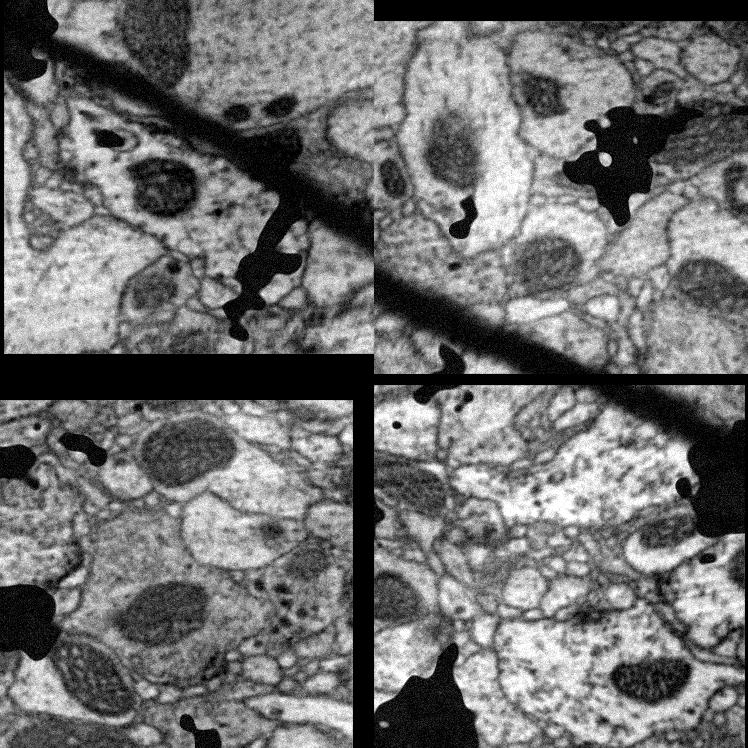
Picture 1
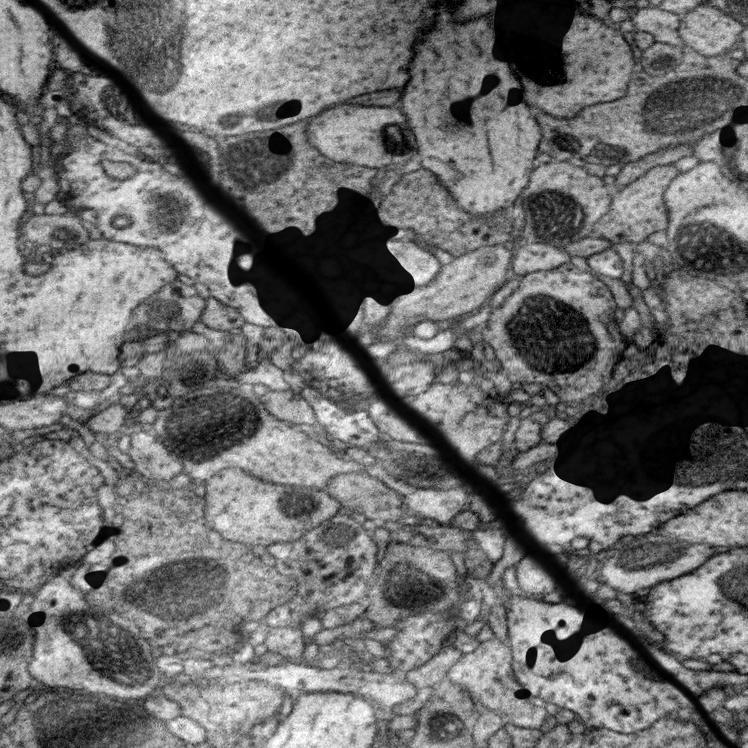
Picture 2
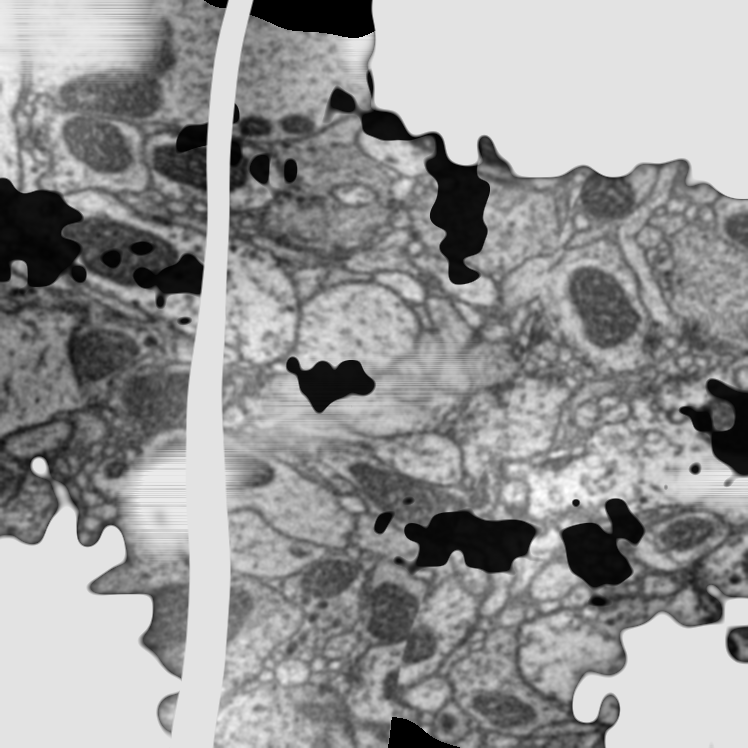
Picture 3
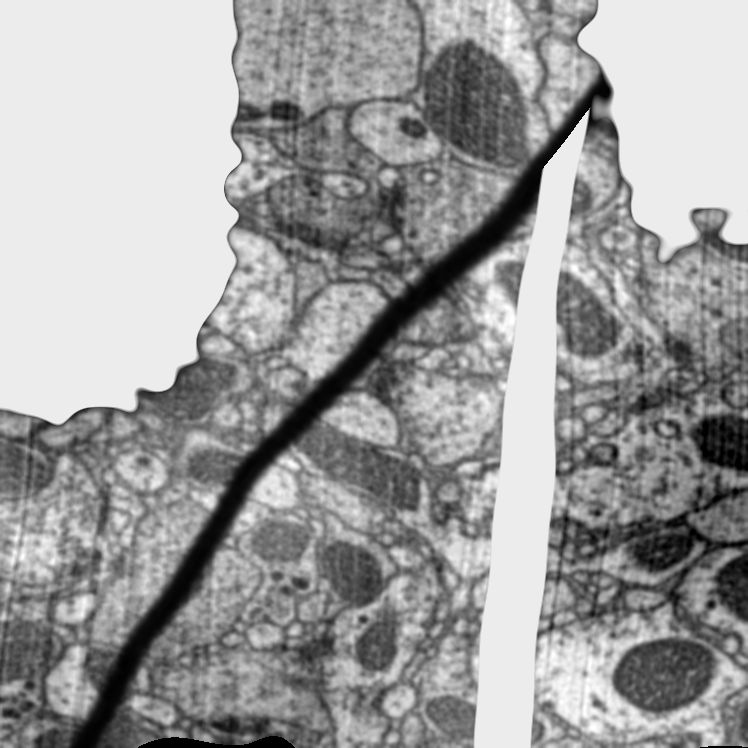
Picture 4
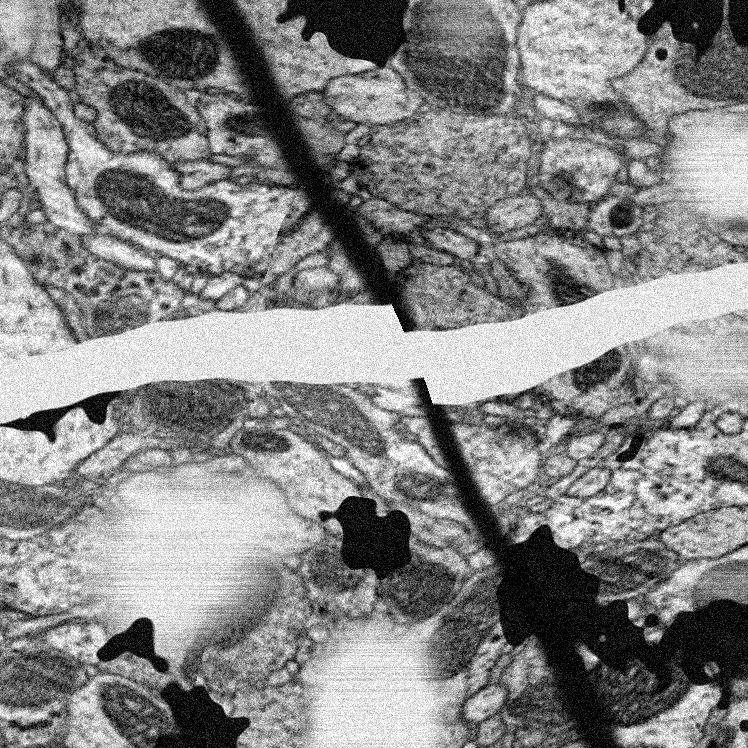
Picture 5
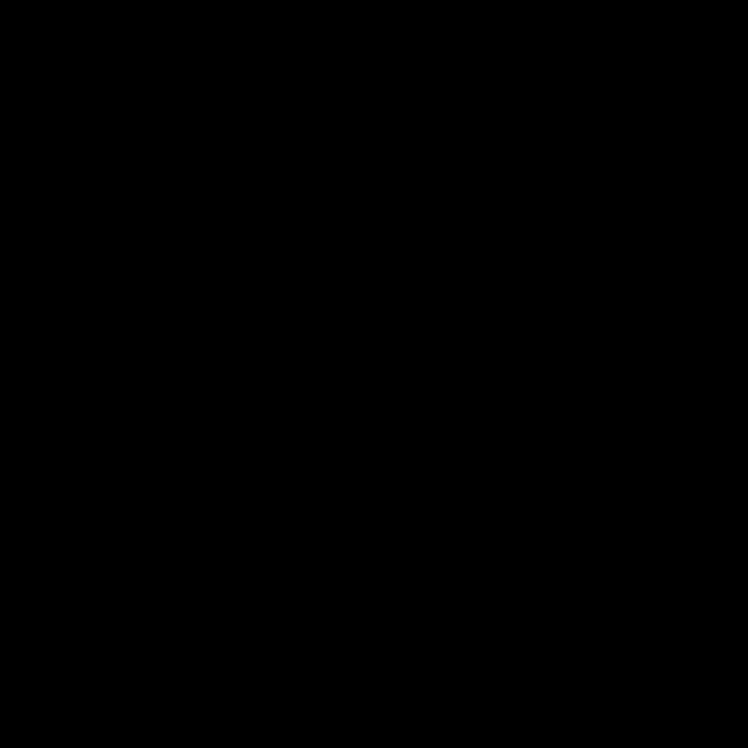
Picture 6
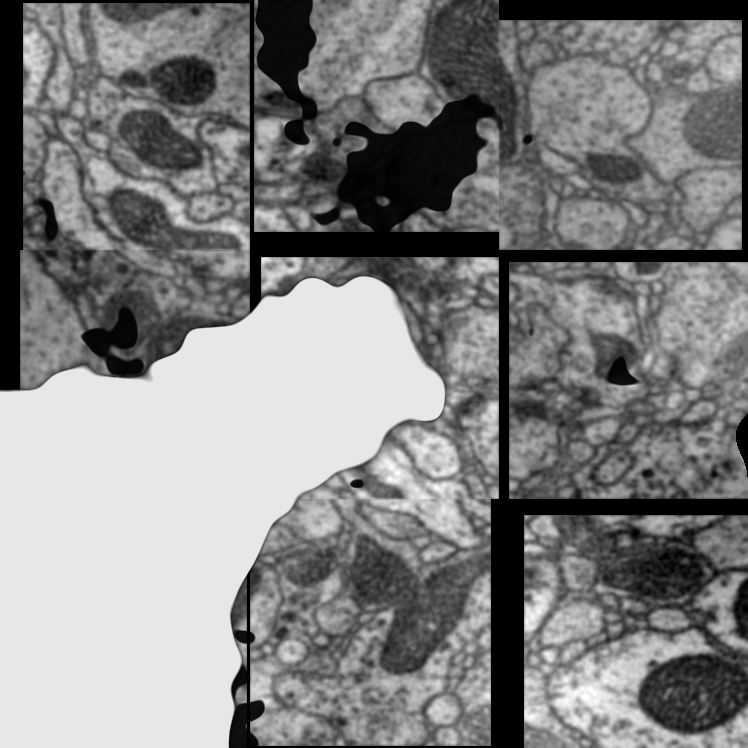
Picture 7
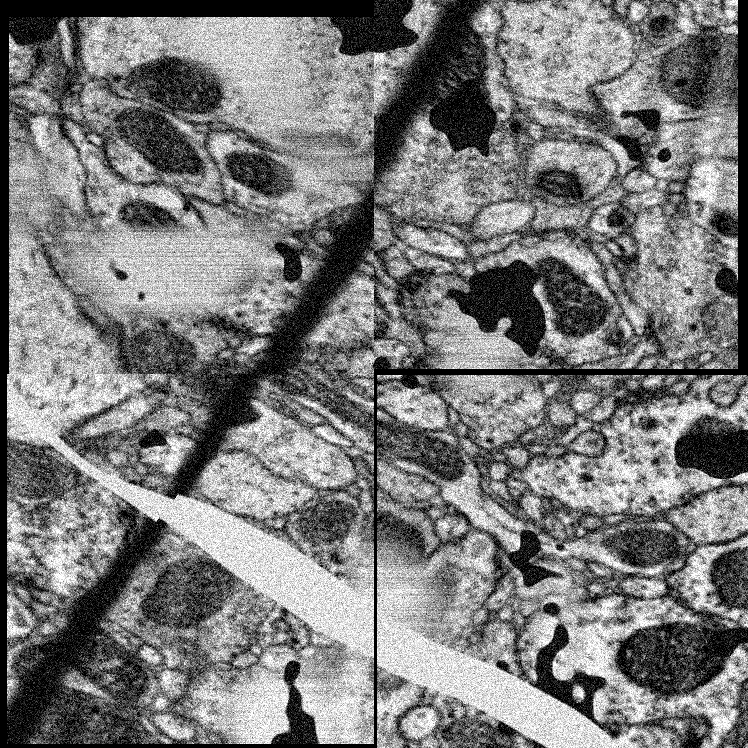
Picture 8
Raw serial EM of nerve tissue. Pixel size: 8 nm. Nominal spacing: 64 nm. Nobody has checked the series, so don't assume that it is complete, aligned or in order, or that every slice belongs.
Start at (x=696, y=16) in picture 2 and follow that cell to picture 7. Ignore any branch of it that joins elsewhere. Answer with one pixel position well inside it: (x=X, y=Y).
(x=733, y=60)

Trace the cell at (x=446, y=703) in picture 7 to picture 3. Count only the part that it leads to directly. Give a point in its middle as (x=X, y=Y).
(x=429, y=696)

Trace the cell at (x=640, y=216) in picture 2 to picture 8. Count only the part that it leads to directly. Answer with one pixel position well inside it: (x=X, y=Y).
(x=679, y=143)

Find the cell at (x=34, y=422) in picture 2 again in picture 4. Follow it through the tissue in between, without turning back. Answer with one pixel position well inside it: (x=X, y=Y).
(x=58, y=433)

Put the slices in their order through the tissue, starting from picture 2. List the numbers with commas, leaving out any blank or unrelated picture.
2, 1, 3, 4, 8, 5, 7

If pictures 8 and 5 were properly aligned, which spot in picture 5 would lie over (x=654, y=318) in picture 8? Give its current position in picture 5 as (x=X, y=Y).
(x=667, y=360)

